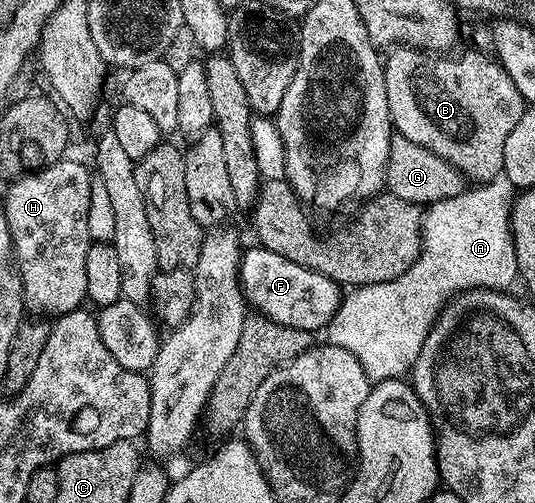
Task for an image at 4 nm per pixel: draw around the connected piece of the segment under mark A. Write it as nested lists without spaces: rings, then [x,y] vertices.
[[[500,177],[492,179],[490,183],[472,186],[470,189],[464,189],[457,197],[449,197],[445,201],[437,201],[430,204],[423,212],[423,244],[419,250],[419,256],[413,265],[409,265],[409,269],[405,273],[401,273],[401,277],[397,277],[393,281],[385,281],[377,285],[365,285],[348,290],[342,296],[337,313],[327,322],[325,334],[327,334],[326,342],[333,347],[341,349],[349,349],[349,353],[353,353],[353,357],[357,357],[357,361],[361,363],[367,374],[367,378],[372,384],[380,383],[386,379],[398,379],[410,368],[415,362],[415,358],[421,353],[425,337],[431,331],[431,327],[435,323],[435,318],[439,316],[443,309],[443,304],[451,298],[452,295],[461,291],[473,291],[482,289],[485,291],[501,291],[510,288],[511,282],[519,279],[519,266],[517,265],[517,257],[515,256],[515,246],[511,240],[511,204],[513,202],[513,188],[507,179]]]

